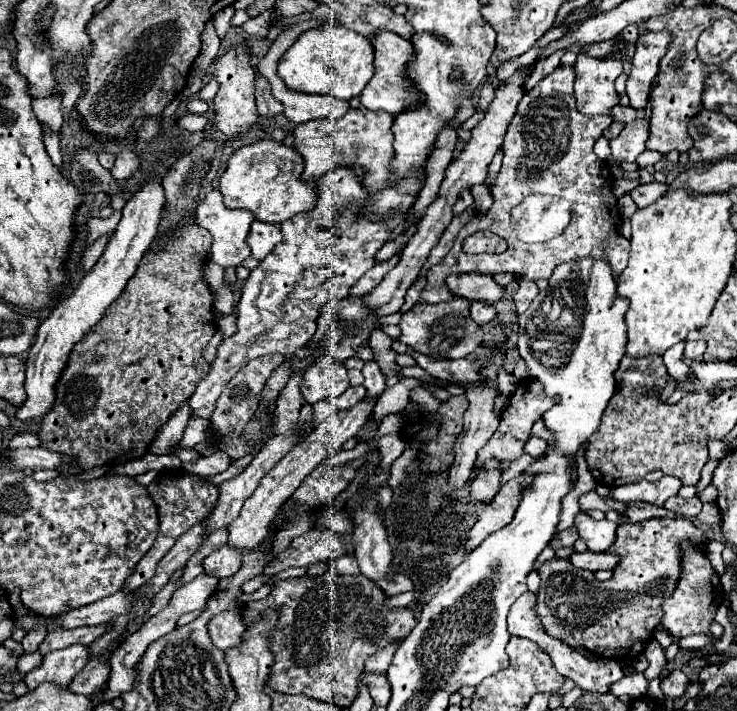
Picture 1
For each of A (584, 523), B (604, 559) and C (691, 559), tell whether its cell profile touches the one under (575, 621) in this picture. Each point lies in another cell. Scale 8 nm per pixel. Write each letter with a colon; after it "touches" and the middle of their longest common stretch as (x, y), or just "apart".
A: touches (614, 538)
B: touches (577, 567)
C: touches (679, 573)

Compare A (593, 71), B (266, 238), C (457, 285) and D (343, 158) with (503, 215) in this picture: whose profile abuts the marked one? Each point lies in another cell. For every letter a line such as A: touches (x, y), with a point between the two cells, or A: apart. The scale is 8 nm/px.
A: touches (576, 100)
B: apart
C: touches (463, 273)
D: apart

